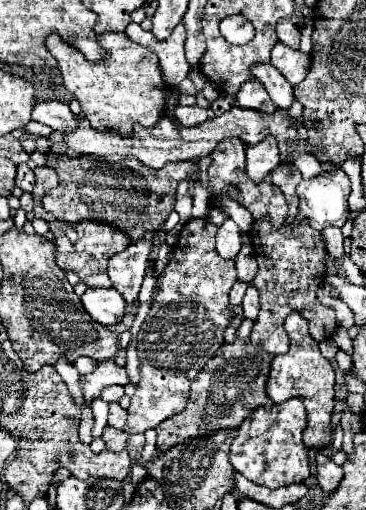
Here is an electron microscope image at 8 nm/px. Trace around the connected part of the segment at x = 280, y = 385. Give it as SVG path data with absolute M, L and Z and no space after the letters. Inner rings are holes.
M291 314L285 322L285 330L291 340L291 348L285 356L275 356L271 364L271 374L267 380L267 396L281 404L289 398L301 398L307 408L307 428L303 432L303 444L307 448L323 450L333 442L333 428L331 428L331 414L335 406L335 372L327 358L321 356L319 344L311 338L307 320L301 314Z

